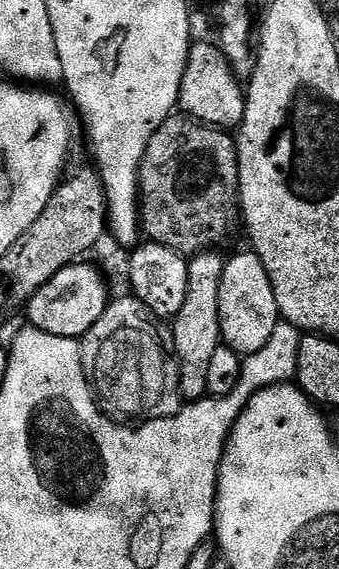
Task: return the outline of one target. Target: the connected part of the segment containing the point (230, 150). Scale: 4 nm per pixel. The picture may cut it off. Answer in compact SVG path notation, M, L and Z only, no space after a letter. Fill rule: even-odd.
M170 117L163 121L163 125L159 125L159 129L155 129L155 133L151 137L151 141L147 145L147 149L143 153L143 161L141 162L141 170L137 173L137 186L139 188L139 218L141 220L141 230L144 238L151 243L158 243L172 251L178 251L180 255L192 257L200 255L203 251L211 251L220 248L220 243L228 237L233 231L233 226L239 223L239 184L237 182L237 145L232 134L226 133L224 130L207 127L194 123L187 117Z

